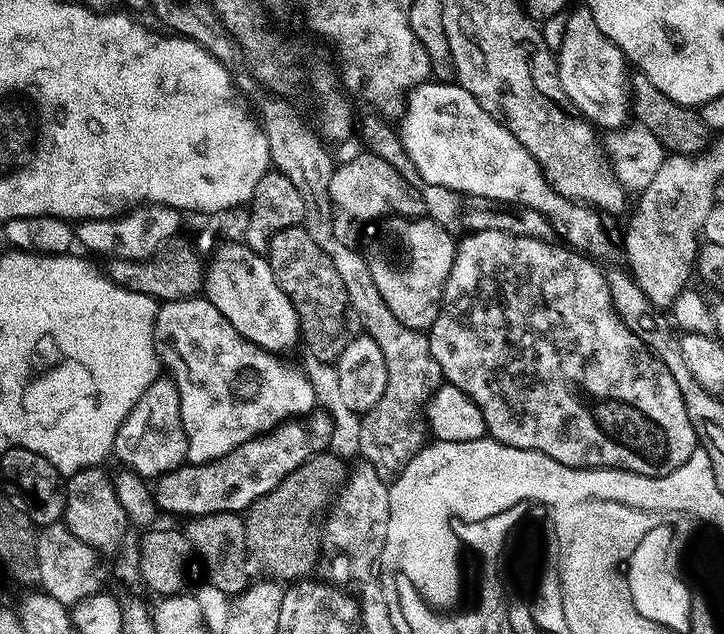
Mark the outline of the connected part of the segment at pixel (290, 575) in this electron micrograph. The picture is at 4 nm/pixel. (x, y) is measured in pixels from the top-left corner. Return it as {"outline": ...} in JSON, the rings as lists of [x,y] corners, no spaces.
{"outline":[[[325,450],[316,456],[311,456],[298,470],[294,470],[270,494],[258,498],[246,509],[244,525],[246,526],[246,542],[249,553],[260,559],[260,564],[265,568],[267,575],[277,582],[299,582],[311,577],[312,567],[316,559],[322,553],[322,529],[326,524],[326,517],[329,515],[338,493],[344,488],[350,476],[350,468],[343,464],[336,456],[331,456],[331,451]]]}

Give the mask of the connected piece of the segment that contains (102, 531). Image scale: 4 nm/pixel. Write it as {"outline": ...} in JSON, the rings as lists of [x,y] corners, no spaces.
{"outline":[[[100,466],[83,468],[67,477],[62,520],[68,525],[74,538],[82,538],[82,542],[97,550],[112,550],[129,530],[130,521],[122,503],[116,497],[113,477],[107,476],[104,470]]]}

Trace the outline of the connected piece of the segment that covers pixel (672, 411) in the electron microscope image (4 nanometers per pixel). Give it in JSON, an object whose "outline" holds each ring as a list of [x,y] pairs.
{"outline":[[[482,230],[459,237],[454,266],[446,278],[442,294],[440,313],[426,332],[430,354],[434,354],[434,362],[438,362],[441,377],[462,390],[462,394],[469,396],[474,406],[482,410],[487,435],[500,444],[541,452],[554,458],[554,462],[562,462],[571,468],[621,468],[643,476],[665,476],[678,470],[678,466],[687,462],[698,446],[695,430],[690,426],[686,405],[678,390],[678,382],[674,382],[670,370],[662,366],[659,358],[620,319],[612,306],[610,286],[604,272],[596,265],[599,263],[563,243],[547,244],[539,240],[538,236],[515,236],[513,232]]]}

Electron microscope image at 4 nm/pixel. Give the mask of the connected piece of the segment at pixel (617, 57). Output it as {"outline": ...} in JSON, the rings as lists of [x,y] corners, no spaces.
{"outline":[[[574,8],[568,12],[566,38],[562,38],[558,53],[562,90],[589,124],[600,130],[620,130],[630,120],[630,76],[624,73],[624,55],[613,40],[598,30],[598,22],[594,22],[588,8]]]}

